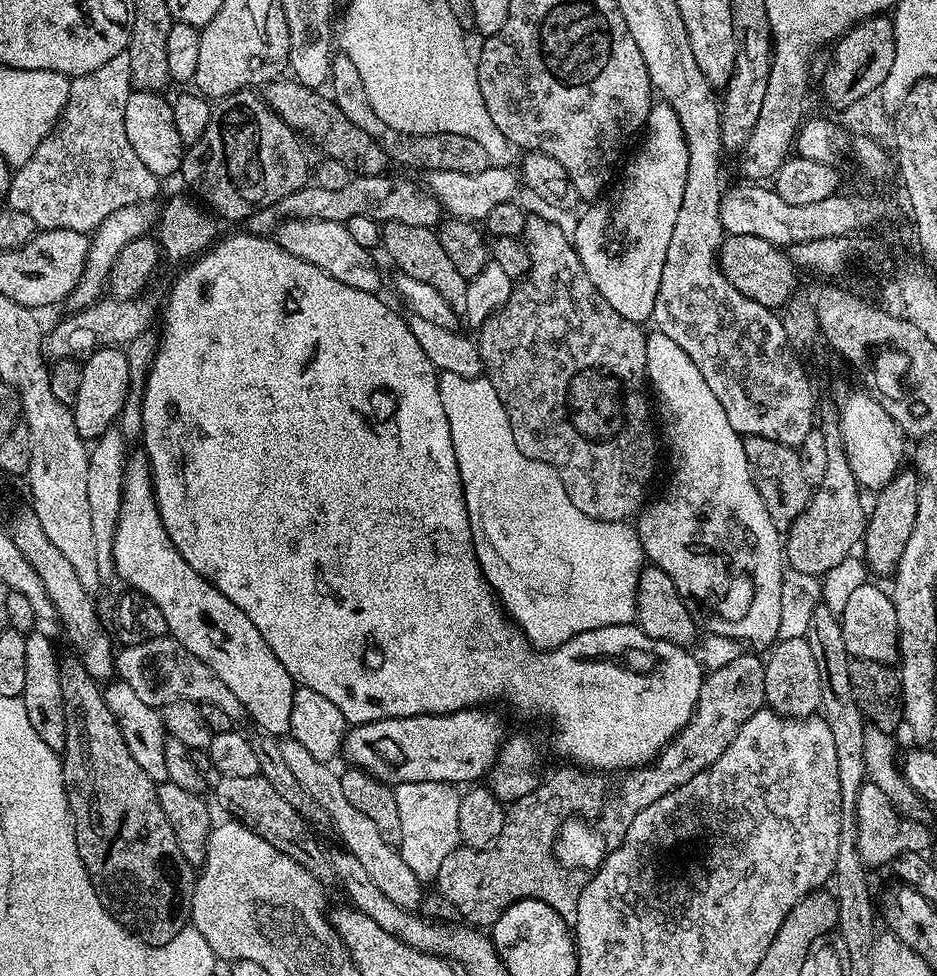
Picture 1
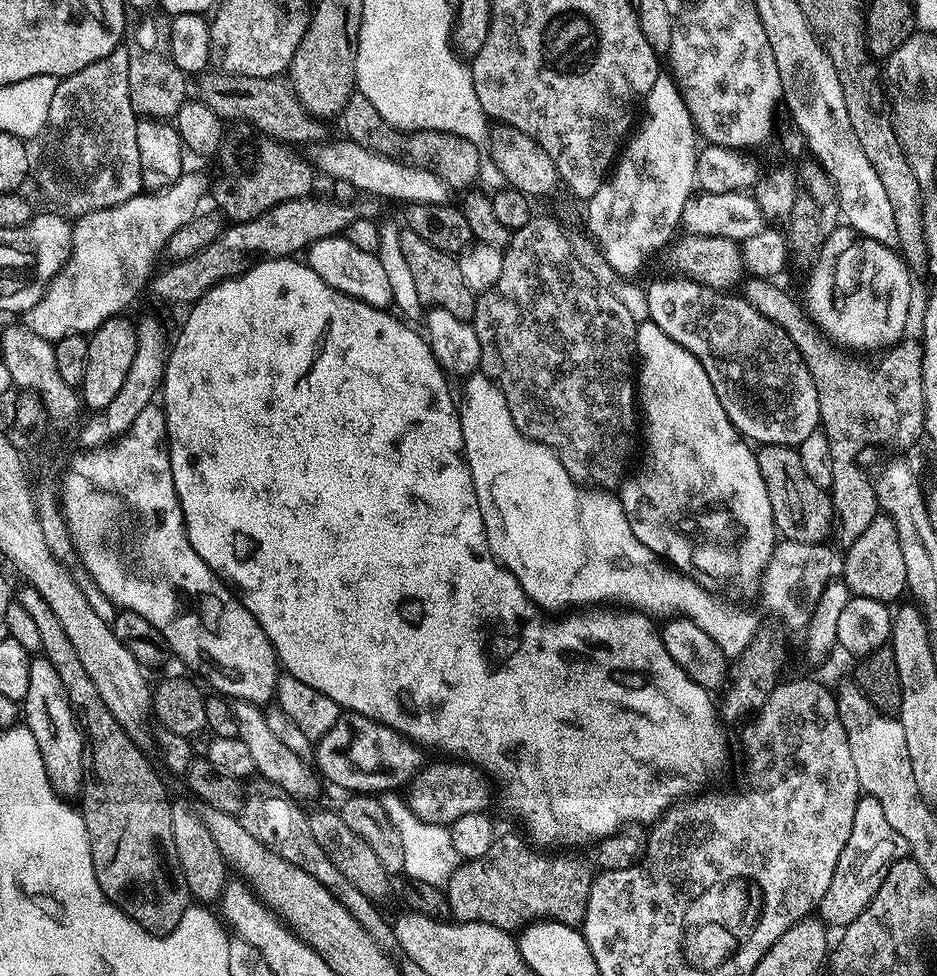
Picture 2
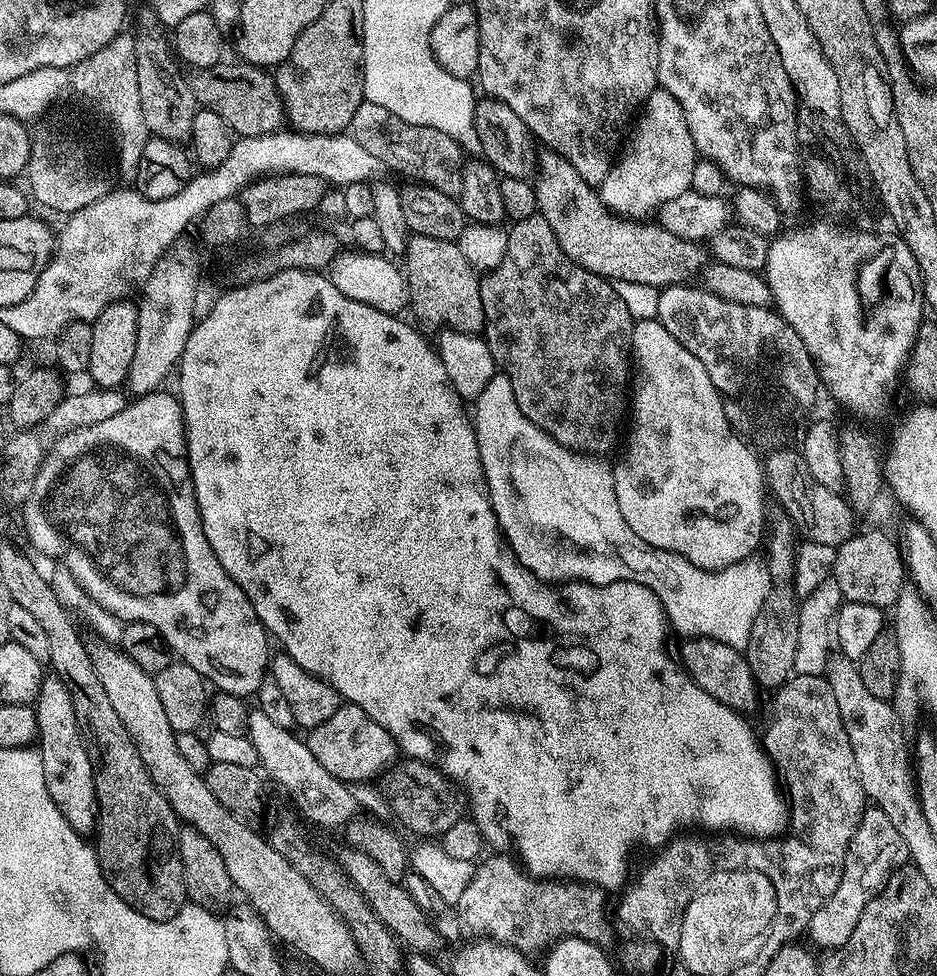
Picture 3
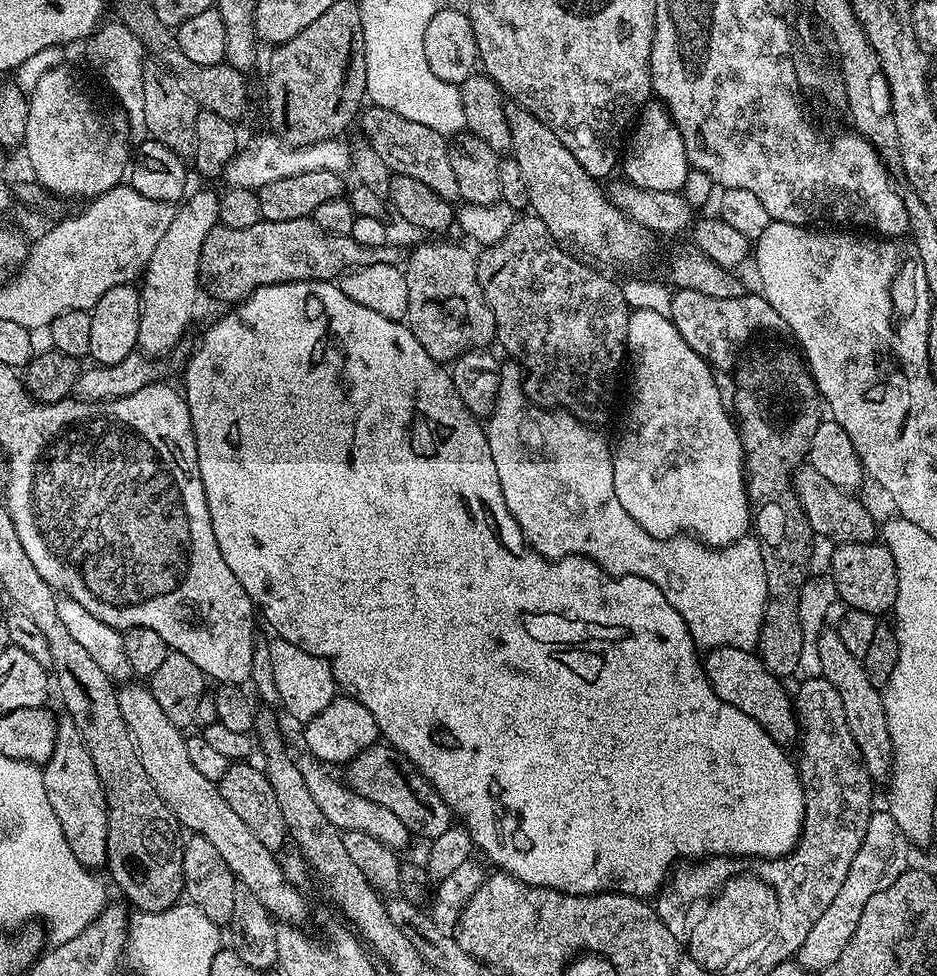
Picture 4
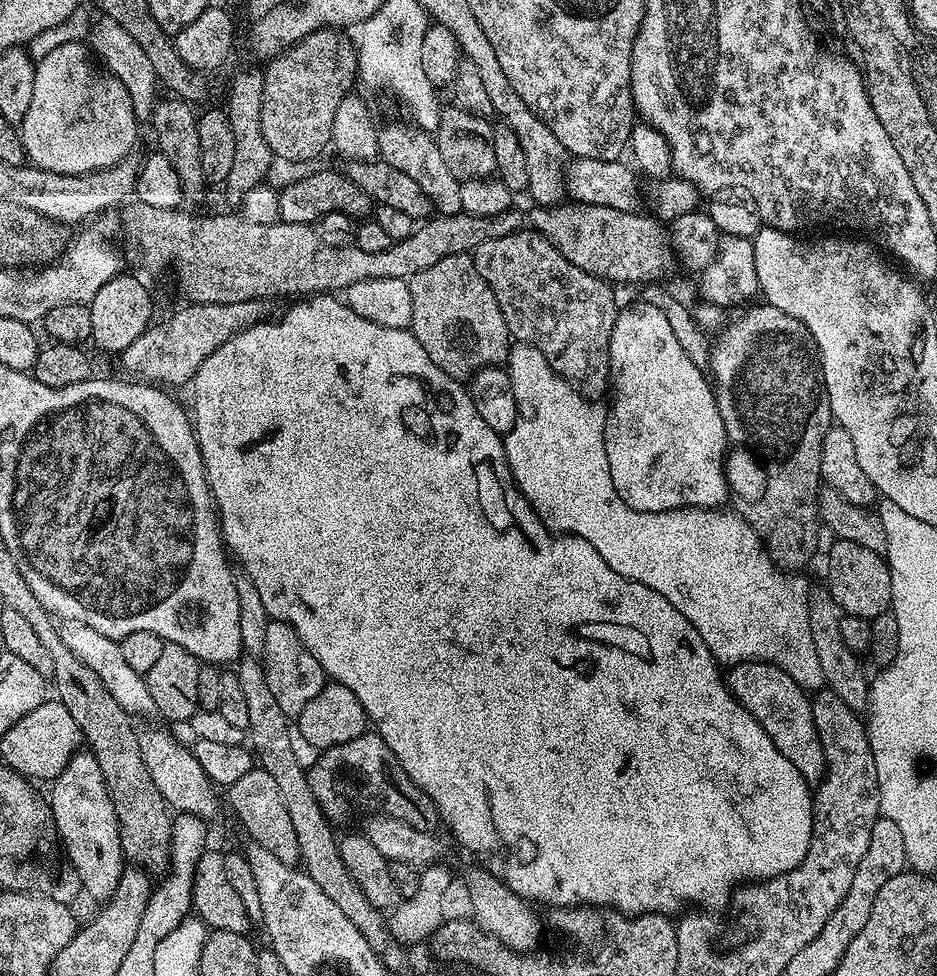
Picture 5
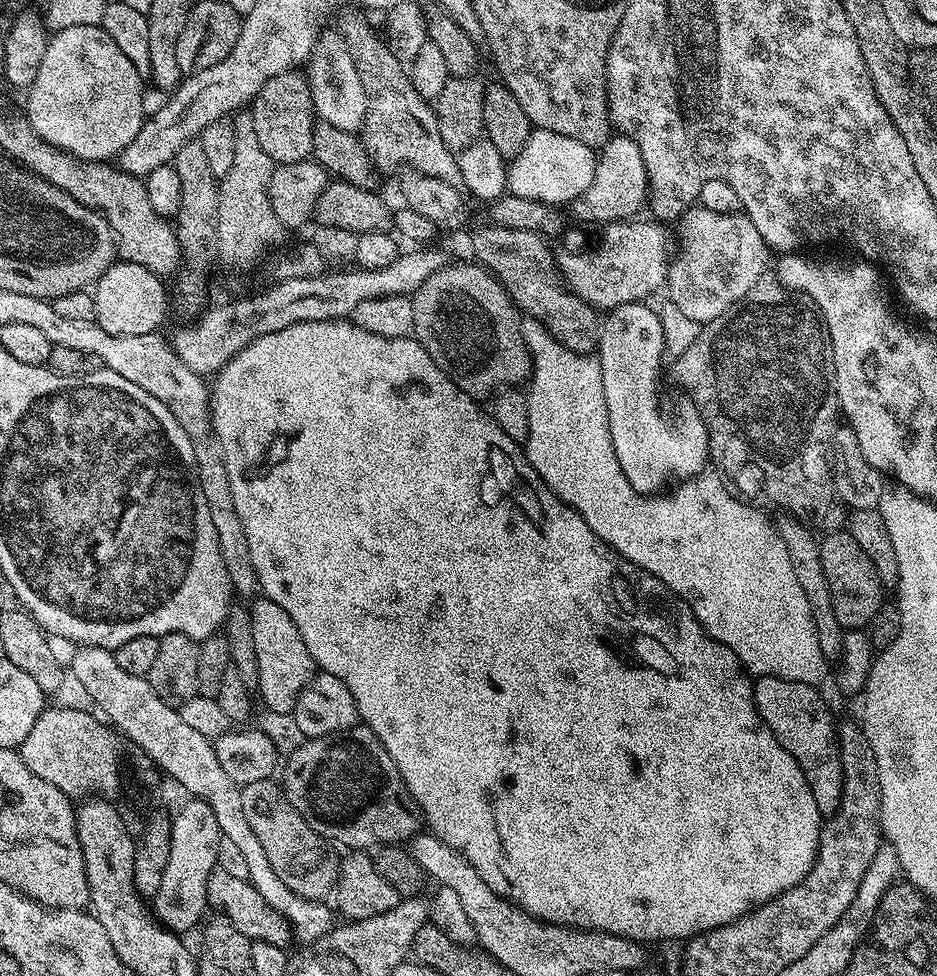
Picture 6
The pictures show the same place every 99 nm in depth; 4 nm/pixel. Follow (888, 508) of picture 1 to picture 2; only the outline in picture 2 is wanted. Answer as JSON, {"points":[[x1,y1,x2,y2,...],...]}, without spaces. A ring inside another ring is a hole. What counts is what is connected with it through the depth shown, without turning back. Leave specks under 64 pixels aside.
{"points":[[878,514,870,526,866,526,864,533,849,546,842,556,842,579,852,596,874,598,878,602,891,605,892,600,899,601,900,595,908,588,906,578,906,562,902,558,902,542,899,541,898,526,887,514]]}

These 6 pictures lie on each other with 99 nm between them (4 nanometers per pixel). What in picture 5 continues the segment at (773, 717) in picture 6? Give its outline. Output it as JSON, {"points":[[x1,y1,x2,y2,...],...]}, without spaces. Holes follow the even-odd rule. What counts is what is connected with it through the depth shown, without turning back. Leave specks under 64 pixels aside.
{"points":[[762,660,731,665,726,672,726,683,736,701,760,723,766,734,770,734,770,742,782,750,782,758,793,764,794,770,802,774,809,786,819,785,824,779,826,758,814,726,812,701,806,689,777,664]]}

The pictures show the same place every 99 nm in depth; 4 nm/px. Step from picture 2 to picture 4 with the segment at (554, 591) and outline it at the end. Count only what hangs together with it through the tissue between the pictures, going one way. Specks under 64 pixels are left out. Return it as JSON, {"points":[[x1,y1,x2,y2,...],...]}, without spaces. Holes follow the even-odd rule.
{"points":[[515,362,505,363,500,370,500,389,496,395,496,405,491,416,487,417,486,420,486,431,488,433,488,445,490,446,490,458,494,458,494,470,498,470,498,482,502,486,502,498,506,498,506,506,512,517,518,522,528,547,546,560,560,560,564,556,587,556,589,560,596,561,610,576,637,576,654,582,654,586,658,586,658,590,662,590,662,594,666,594,666,602,670,602,670,606,674,606,674,610,678,610,678,614,682,614,693,640,701,649,755,649,760,642,760,628,764,625,764,608,768,604,766,566,762,562,760,541,755,538,736,540,733,544,720,546,717,552,711,552,710,549,704,548,708,546,692,538,689,538,689,540,672,540,676,538,651,536,646,530,642,530,642,526,638,526,638,522,634,522,634,518,630,518,630,514,626,514,626,510,622,510,622,502,618,502,618,494,614,494,614,466,612,465,612,448,609,441,607,444,596,433,595,427,583,422,568,422,572,424,566,425,565,428,559,428,556,424,550,425,549,428,543,428,532,417,531,410,533,411,524,394,524,376,520,365]]}

